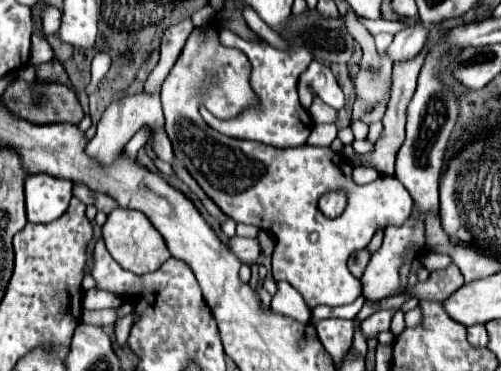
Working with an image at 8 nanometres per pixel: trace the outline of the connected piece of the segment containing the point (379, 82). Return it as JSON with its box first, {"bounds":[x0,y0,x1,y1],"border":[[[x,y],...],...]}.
{"bounds":[350,34,394,110],"border":[[[378,34],[374,38],[376,48],[378,48],[378,56],[380,56],[380,66],[376,72],[358,68],[358,72],[354,76],[350,76],[356,100],[368,104],[370,110],[380,100],[384,100],[384,96],[388,94],[388,88],[392,86],[392,60],[386,54],[388,46],[392,44],[392,38],[394,38],[392,34]]]}

